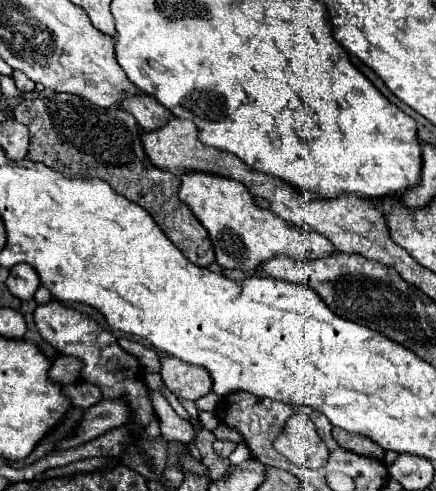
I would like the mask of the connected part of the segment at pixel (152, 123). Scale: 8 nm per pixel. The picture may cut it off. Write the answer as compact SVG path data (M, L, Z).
M145 94L125 100L123 110L131 112L143 130L159 128L161 124L165 124L165 120L171 118L169 112L165 112L165 108L161 108L161 104L157 104L157 100L153 100L151 96L145 96Z

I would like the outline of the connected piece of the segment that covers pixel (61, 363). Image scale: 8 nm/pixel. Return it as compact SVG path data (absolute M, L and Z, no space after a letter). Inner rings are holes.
M61 354L53 360L53 366L49 370L49 378L55 382L61 382L61 384L69 384L73 380L79 380L81 368L83 368L83 362L79 358Z

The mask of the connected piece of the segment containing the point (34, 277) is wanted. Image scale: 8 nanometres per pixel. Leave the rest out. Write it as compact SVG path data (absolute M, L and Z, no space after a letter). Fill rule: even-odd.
M17 264L7 278L9 292L19 300L31 300L39 288L39 274L29 264Z

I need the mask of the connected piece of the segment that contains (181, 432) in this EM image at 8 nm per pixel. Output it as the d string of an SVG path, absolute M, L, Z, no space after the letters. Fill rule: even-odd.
M147 388L147 390L149 390L149 396L153 398L151 400L153 408L155 408L155 412L157 412L159 420L161 420L161 432L163 432L163 436L167 440L173 440L173 442L185 442L185 444L193 442L195 440L193 426L187 420L183 420L183 418L179 418L175 414L175 410L163 398L163 394L159 394L159 392L151 390L151 388Z

